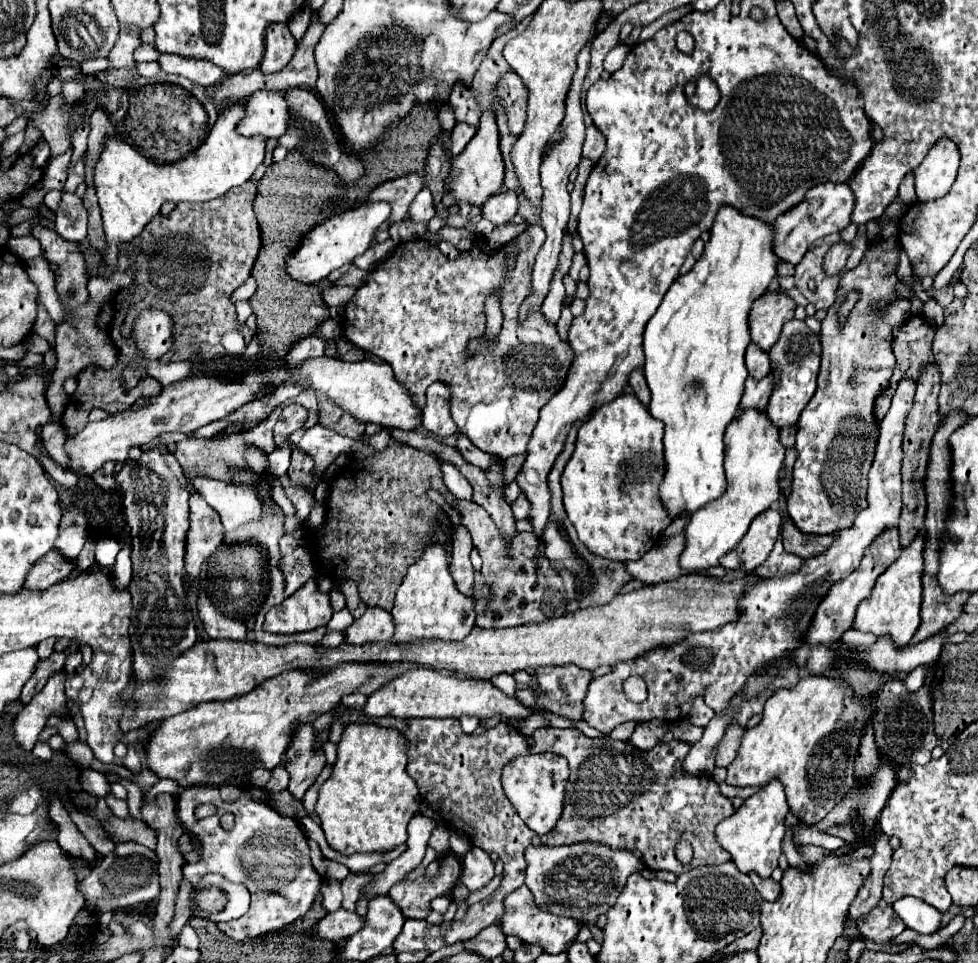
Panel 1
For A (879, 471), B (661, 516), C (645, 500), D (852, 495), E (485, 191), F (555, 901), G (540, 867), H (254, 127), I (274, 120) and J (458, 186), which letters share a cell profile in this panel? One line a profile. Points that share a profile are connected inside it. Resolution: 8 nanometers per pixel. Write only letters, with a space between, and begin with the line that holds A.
A
B C
D
E J
F G
H I

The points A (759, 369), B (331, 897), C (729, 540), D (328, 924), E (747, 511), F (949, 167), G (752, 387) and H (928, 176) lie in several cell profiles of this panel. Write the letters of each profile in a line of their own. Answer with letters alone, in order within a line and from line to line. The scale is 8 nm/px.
A
B
C E
D
F H
G

